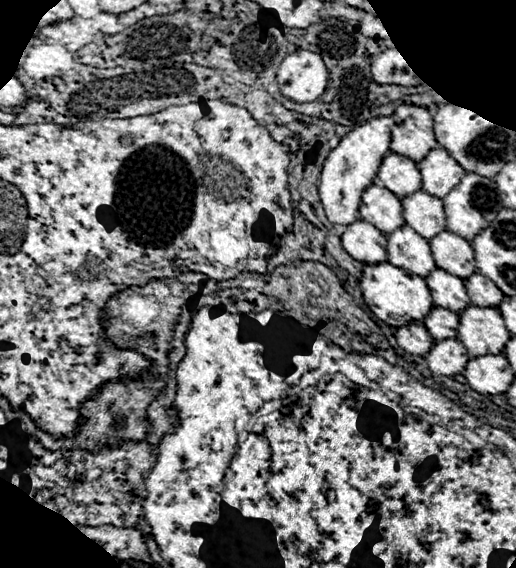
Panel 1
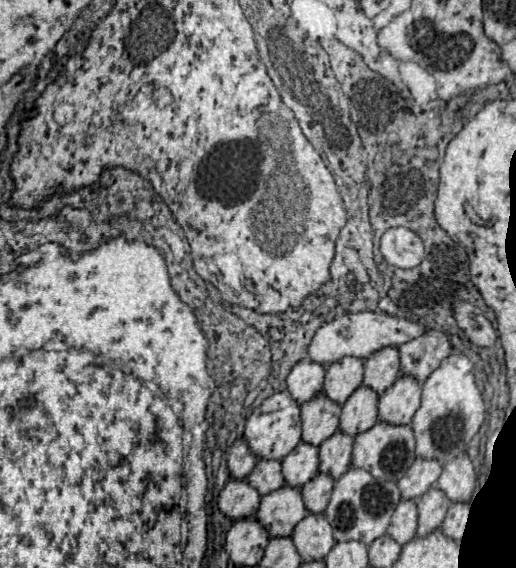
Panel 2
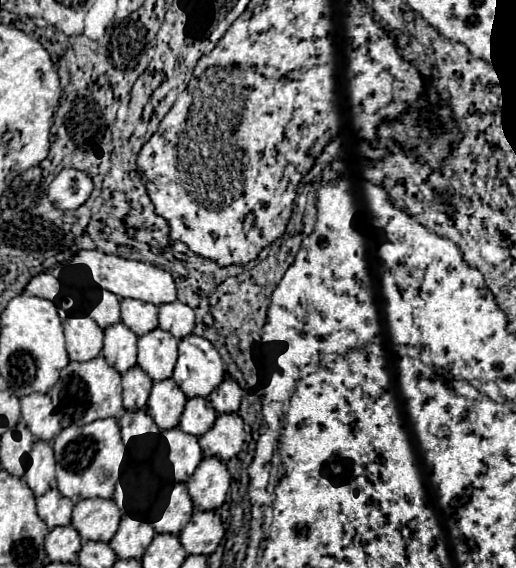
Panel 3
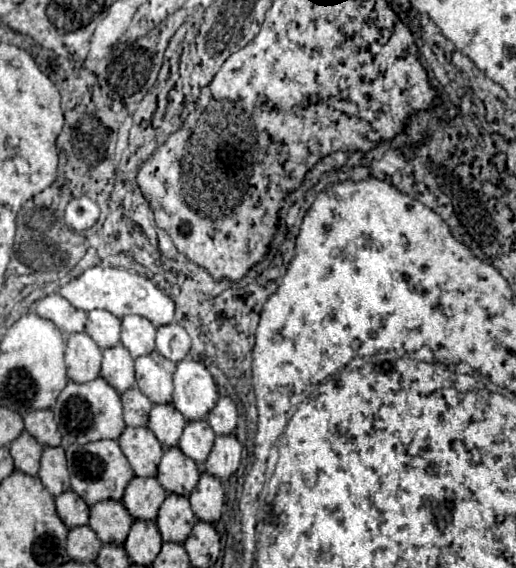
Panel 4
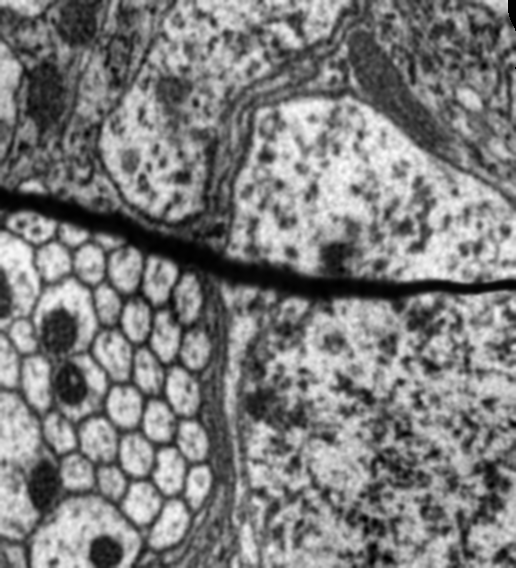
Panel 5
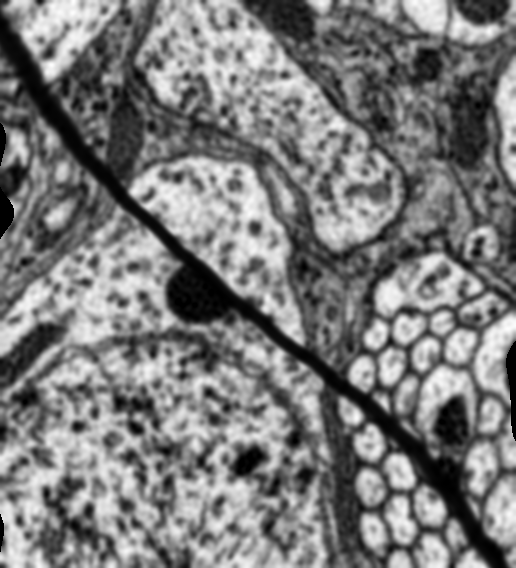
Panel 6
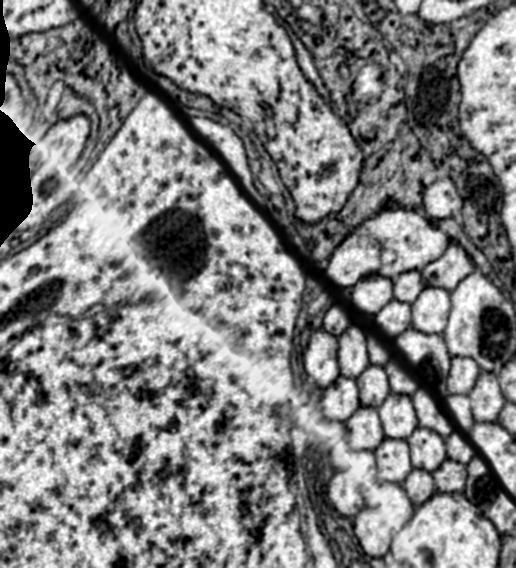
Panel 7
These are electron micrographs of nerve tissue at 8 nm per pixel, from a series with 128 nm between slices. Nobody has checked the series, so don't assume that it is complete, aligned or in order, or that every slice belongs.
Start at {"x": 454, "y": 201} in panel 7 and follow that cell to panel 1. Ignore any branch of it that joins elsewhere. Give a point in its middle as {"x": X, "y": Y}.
{"x": 302, "y": 75}

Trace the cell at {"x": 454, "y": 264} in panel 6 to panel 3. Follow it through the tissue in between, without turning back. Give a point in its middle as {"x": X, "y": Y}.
{"x": 129, "y": 278}

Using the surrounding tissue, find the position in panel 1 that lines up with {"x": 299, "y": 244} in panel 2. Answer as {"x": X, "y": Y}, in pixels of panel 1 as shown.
{"x": 240, "y": 163}

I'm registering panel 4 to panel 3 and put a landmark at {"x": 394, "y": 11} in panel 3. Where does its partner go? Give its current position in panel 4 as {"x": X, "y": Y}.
{"x": 440, "y": 48}

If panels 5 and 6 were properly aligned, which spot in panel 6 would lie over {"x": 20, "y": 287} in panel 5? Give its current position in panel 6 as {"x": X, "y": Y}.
{"x": 489, "y": 376}

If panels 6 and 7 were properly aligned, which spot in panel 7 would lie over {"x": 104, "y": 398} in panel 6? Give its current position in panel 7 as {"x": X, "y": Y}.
{"x": 74, "y": 370}

